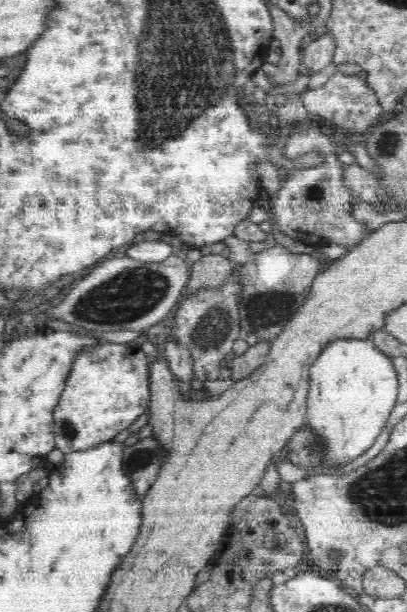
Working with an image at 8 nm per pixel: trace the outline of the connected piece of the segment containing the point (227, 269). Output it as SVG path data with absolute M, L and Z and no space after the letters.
M220 254L202 255L196 262L190 263L190 279L185 298L191 298L197 290L203 288L215 290L223 286L233 272L231 261Z

